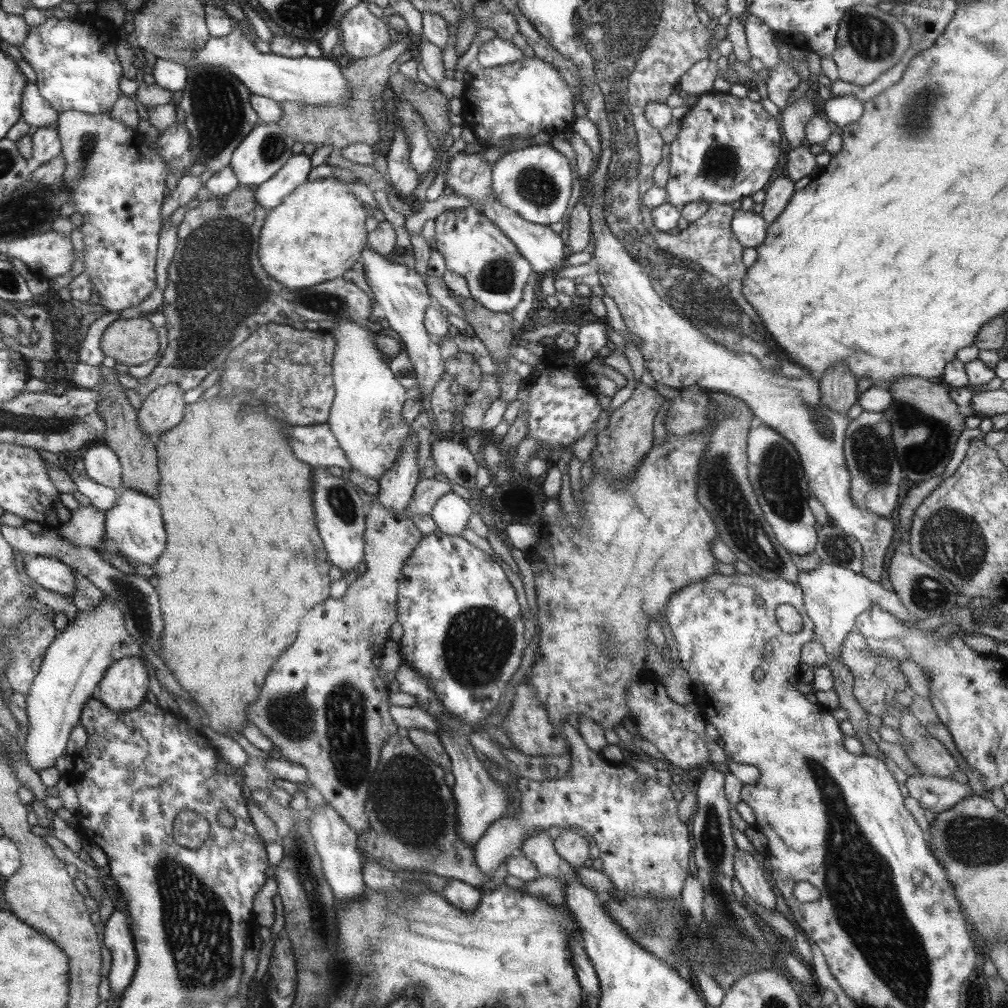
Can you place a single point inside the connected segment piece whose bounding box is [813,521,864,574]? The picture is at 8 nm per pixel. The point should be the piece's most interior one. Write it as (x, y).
(834, 546)

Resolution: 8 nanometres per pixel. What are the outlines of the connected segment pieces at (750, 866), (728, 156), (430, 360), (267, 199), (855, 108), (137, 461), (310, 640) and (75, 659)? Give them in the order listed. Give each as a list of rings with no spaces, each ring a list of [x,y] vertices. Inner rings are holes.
[[[737,848],[733,857],[734,874],[745,894],[748,894],[760,906],[768,910],[775,909],[776,895],[772,891],[761,864],[756,860],[755,854]]]
[[[712,90],[700,95],[699,99],[681,119],[681,129],[671,143],[670,178],[665,188],[669,203],[677,207],[698,201],[730,205],[734,200],[742,201],[742,196],[752,196],[758,190],[764,190],[764,184],[770,180],[782,154],[778,120],[772,118],[760,102],[752,102],[748,97],[737,98],[730,93]]]
[[[366,246],[362,261],[366,282],[370,285],[373,300],[384,311],[384,318],[390,324],[390,333],[402,341],[402,346],[414,363],[420,391],[430,394],[435,384],[441,379],[445,371],[445,361],[440,353],[437,337],[431,335],[425,327],[425,314],[429,304],[434,300],[428,294],[424,276],[405,265],[390,261],[378,251]]]
[[[303,152],[291,156],[270,180],[257,186],[257,204],[268,209],[268,212],[280,206],[285,196],[308,181],[312,168],[310,157]]]
[[[852,96],[833,97],[826,102],[824,114],[836,130],[853,125],[861,119],[865,112],[865,104]]]
[[[101,366],[103,385],[97,390],[101,396],[105,396],[99,406],[100,414],[105,418],[107,424],[107,440],[108,444],[118,453],[123,464],[123,477],[127,487],[138,489],[151,497],[158,497],[161,469],[160,461],[157,457],[157,450],[154,450],[154,444],[150,440],[150,435],[141,428],[138,420],[138,412],[130,406],[128,398],[126,398],[126,388],[120,380],[118,374],[114,372],[114,368]]]
[[[370,495],[373,500],[372,506],[367,507],[368,519],[366,520],[366,573],[360,577],[353,577],[351,586],[342,598],[329,598],[323,603],[318,603],[316,607],[308,612],[300,622],[300,628],[297,639],[292,647],[289,647],[285,653],[277,660],[265,678],[265,684],[262,687],[261,695],[258,700],[249,706],[249,722],[255,724],[264,735],[272,740],[275,749],[278,750],[282,758],[302,764],[307,768],[307,778],[310,785],[318,789],[322,796],[326,799],[327,804],[332,805],[338,813],[347,821],[350,828],[357,831],[357,836],[365,834],[370,828],[369,813],[366,812],[365,804],[368,802],[369,789],[372,787],[373,774],[377,771],[378,763],[381,762],[381,750],[385,746],[386,741],[393,734],[396,734],[396,721],[390,714],[390,704],[388,704],[388,686],[378,678],[378,670],[372,662],[374,654],[380,654],[380,650],[384,648],[382,644],[386,644],[390,639],[391,626],[397,620],[397,594],[398,584],[400,584],[400,575],[405,562],[409,560],[416,546],[422,541],[423,535],[420,530],[411,522],[405,513],[396,514],[392,511],[386,511],[379,503],[377,497]]]
[[[105,593],[101,605],[87,611],[80,611],[77,619],[70,621],[55,641],[50,646],[45,663],[27,697],[26,709],[29,712],[30,726],[25,750],[29,762],[38,772],[56,767],[59,758],[67,754],[74,729],[81,723],[87,704],[94,698],[95,692],[100,688],[113,664],[122,658],[140,657],[143,654],[141,646],[126,626],[126,613],[108,593]]]

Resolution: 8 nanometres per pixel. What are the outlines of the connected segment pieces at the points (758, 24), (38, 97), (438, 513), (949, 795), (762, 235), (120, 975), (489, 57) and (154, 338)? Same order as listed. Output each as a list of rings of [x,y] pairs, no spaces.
[[[751,12],[747,13],[748,18],[744,28],[748,51],[750,51],[752,57],[758,58],[764,63],[766,70],[772,71],[782,62],[778,48],[774,44],[776,34],[757,16],[754,16]]]
[[[29,82],[24,99],[23,119],[34,128],[58,126],[61,113],[42,95],[37,82]]]
[[[452,490],[445,493],[430,514],[440,532],[448,536],[460,536],[466,531],[472,517],[472,508]]]
[[[910,775],[904,789],[908,796],[916,798],[920,806],[931,814],[944,812],[968,797],[968,793],[973,794],[968,783],[960,783],[952,777],[926,775]]]
[[[736,210],[733,216],[732,229],[746,248],[758,248],[766,238],[767,222],[762,218],[761,213],[754,213],[752,210]]]
[[[117,910],[106,924],[104,943],[112,953],[111,987],[116,997],[124,997],[137,969],[135,942],[126,912]]]
[[[496,37],[479,47],[476,66],[484,69],[502,67],[522,61],[524,58],[522,50],[512,41],[504,41]]]
[[[147,318],[119,319],[108,327],[102,346],[118,363],[140,366],[157,357],[158,331]]]

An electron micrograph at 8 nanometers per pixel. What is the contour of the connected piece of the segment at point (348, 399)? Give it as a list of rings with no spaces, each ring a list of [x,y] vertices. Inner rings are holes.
[[[356,320],[336,322],[330,334],[337,341],[333,355],[336,398],[329,416],[329,428],[344,451],[351,468],[374,480],[384,476],[398,460],[411,433],[403,408],[410,393],[396,380],[389,361],[376,347],[376,332]]]

